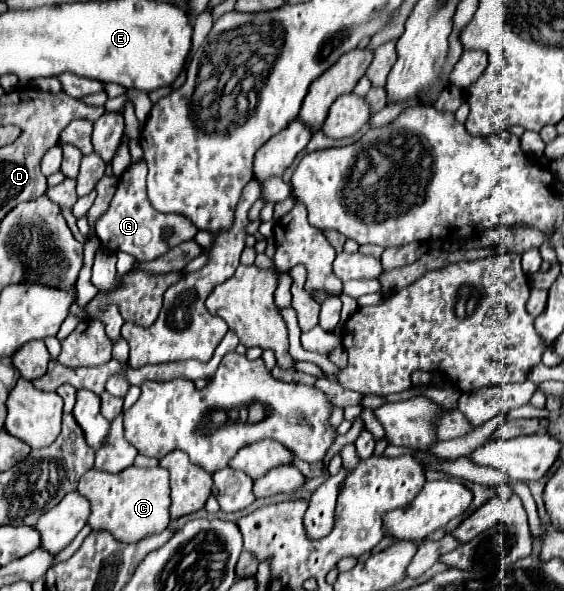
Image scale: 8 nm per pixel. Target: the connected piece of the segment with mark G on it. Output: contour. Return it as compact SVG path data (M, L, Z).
M144 157L136 163L132 163L118 181L116 187L116 195L110 201L110 207L106 209L106 213L96 221L96 235L102 241L102 247L108 251L124 251L130 253L132 257L136 257L138 263L142 261L154 261L158 257L162 257L164 253L168 253L172 247L194 239L198 233L198 227L184 215L176 215L176 213L160 213L156 211L148 197L146 197L146 161Z

